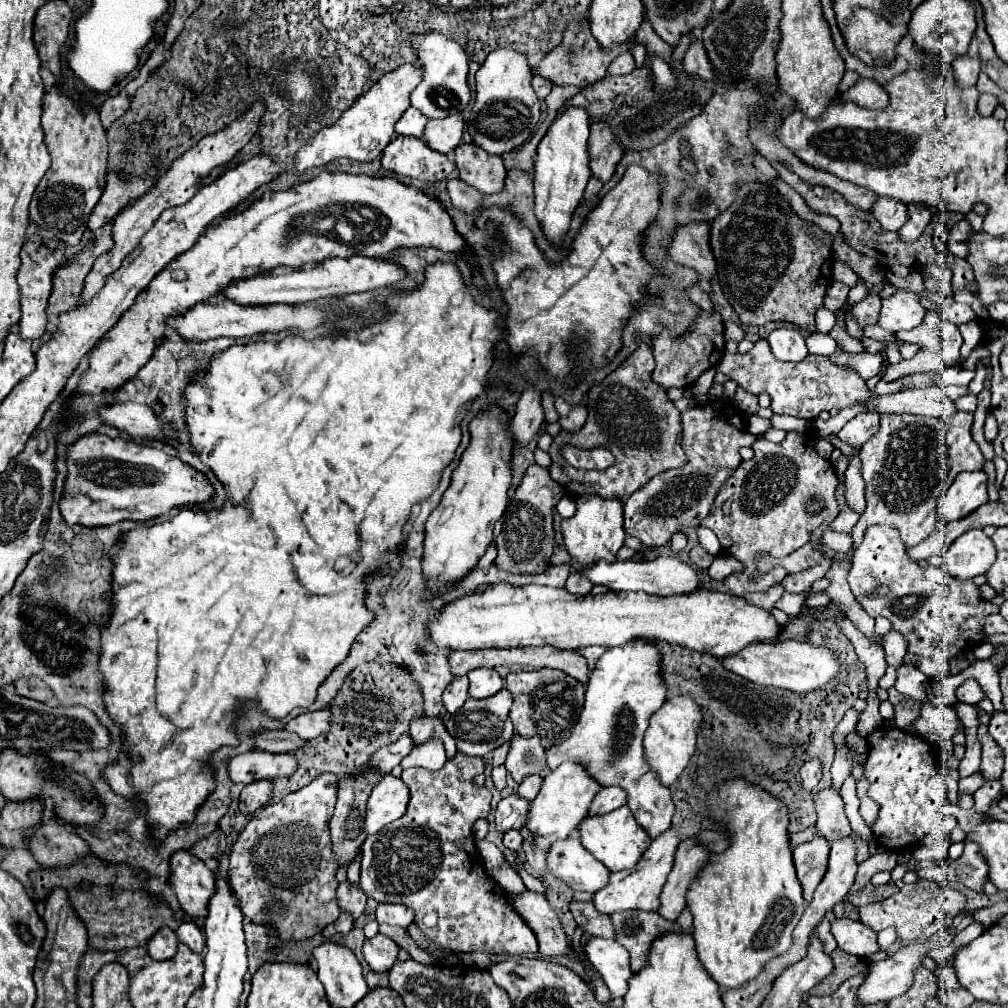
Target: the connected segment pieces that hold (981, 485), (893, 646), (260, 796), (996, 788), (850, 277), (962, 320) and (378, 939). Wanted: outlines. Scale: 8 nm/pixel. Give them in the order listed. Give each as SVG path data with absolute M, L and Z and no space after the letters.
M983 470L959 472L955 482L949 486L949 490L941 496L937 504L937 512L941 516L939 524L959 520L985 502L989 502L987 474Z
M889 630L887 634L881 636L881 646L885 648L887 664L901 666L901 660L907 654L907 640L905 640L905 636L901 636L901 632L897 632L897 630Z
M259 780L251 782L241 790L239 796L239 812L243 814L255 814L259 808L263 808L271 798L271 782Z
M993 778L993 780L985 780L985 784L973 794L975 796L975 810L977 812L987 812L991 808L991 804L1003 794L1003 784L1001 778Z
M836 259L833 266L833 278L847 284L849 288L856 285L858 281L857 274L843 261Z
M953 295L944 298L941 303L940 314L943 318L957 326L968 323L976 317L970 305L956 303Z
M377 934L365 940L363 956L375 972L387 972L395 964L397 954L399 954L399 946L389 936Z

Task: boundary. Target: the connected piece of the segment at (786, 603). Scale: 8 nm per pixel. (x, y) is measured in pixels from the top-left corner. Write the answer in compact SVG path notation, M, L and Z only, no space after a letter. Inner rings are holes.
M787 592L787 594L781 596L781 600L779 600L779 604L775 604L775 608L783 610L783 612L789 614L789 616L795 616L795 614L801 612L801 608L803 608L803 600L807 597L808 595L805 594L805 592L799 592L799 594L791 594L791 592Z

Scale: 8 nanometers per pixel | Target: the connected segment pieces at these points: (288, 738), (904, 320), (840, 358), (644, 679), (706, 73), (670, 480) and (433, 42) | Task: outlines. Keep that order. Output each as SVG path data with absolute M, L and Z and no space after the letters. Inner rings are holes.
M261 730L253 734L255 748L267 750L267 752L293 752L305 744L297 734L291 734L287 730Z
M899 288L883 300L877 324L891 332L911 330L923 322L925 312L927 310L921 306L921 294L909 288Z
M835 352L835 354L829 356L829 360L833 364L837 364L837 366L855 370L863 380L867 380L867 378L871 378L871 376L875 376L879 372L883 356L881 354L867 354L867 352L865 354L849 354L849 352L837 354Z
M631 640L625 646L607 648L605 656L597 660L593 672L589 674L585 704L577 726L573 728L573 732L565 742L545 750L549 770L555 770L561 762L575 762L585 766L587 774L595 778L601 786L623 788L627 792L627 806L631 808L639 826L643 826L651 838L659 836L663 828L671 826L671 816L675 810L673 800L669 796L669 788L663 788L659 784L657 776L647 768L647 762L643 760L643 734L649 726L649 718L663 706L663 702L665 702L665 686L659 676L659 652L655 646L643 640Z
M695 42L695 44L689 46L689 50L687 50L685 58L683 58L683 70L687 74L693 74L693 76L701 78L705 84L709 84L715 78L713 68L709 64L709 58L707 58L705 48L703 48L701 42Z
M711 400L703 406L693 406L681 412L681 422L681 446L687 456L687 464L653 476L645 486L633 492L623 506L625 532L639 538L643 544L643 550L637 552L639 556L645 556L645 552L665 546L673 538L673 534L683 532L685 528L697 528L701 520L709 514L721 486L739 466L739 448L753 446L755 442L755 434L747 430L745 416L735 406L723 400Z
M425 32L421 36L413 36L411 42L419 50L419 60L425 68L421 84L411 94L411 106L421 110L427 118L445 118L455 112L463 112L463 108L471 100L471 88L467 82L467 72L469 72L467 52L461 48L461 44L437 32Z

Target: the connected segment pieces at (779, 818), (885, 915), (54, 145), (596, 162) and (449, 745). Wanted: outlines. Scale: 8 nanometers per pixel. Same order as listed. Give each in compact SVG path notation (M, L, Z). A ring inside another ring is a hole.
M731 780L721 784L719 792L709 796L709 810L713 820L727 824L731 846L725 852L709 858L697 880L693 880L693 886L687 892L687 902L693 912L693 936L697 940L697 952L703 960L703 966L719 986L733 990L743 988L751 978L757 978L769 960L791 948L791 934L803 916L805 900L801 896L801 884L791 860L787 836L789 816L781 800L745 780Z
M917 880L915 884L905 884L897 894L859 908L859 918L867 926L875 928L877 932L883 928L893 926L897 930L897 936L907 940L927 940L939 930L947 928L951 920L963 912L965 908L965 896L959 890L939 886L935 880Z
M57 86L43 96L43 130L45 144L51 154L51 168L39 182L29 214L31 220L47 228L55 238L67 244L79 244L87 230L87 218L99 202L105 188L107 174L107 136L99 120L99 112L71 96L63 94Z
M591 122L591 136L587 148L591 176L607 182L623 156L623 148L619 148L619 144L615 144L615 136L611 136L611 128L607 128L607 124L603 122Z
M419 716L417 720L413 718L411 720L411 730L409 730L411 738L415 740L415 744L421 744L425 740L431 740L431 738L441 738L443 744L445 744L445 752L447 752L447 758L455 756L457 752L457 742L455 738L447 732L445 724L443 724L443 718L441 716Z

